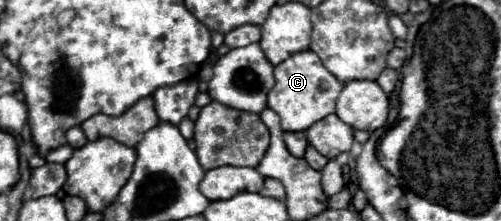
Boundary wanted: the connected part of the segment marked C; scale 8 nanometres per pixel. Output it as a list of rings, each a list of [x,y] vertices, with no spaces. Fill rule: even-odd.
[[[312,50],[292,54],[288,60],[274,68],[274,76],[276,84],[268,92],[268,108],[272,108],[280,116],[284,132],[304,132],[324,116],[332,114],[336,98],[344,88],[344,84],[324,68],[320,58]]]

